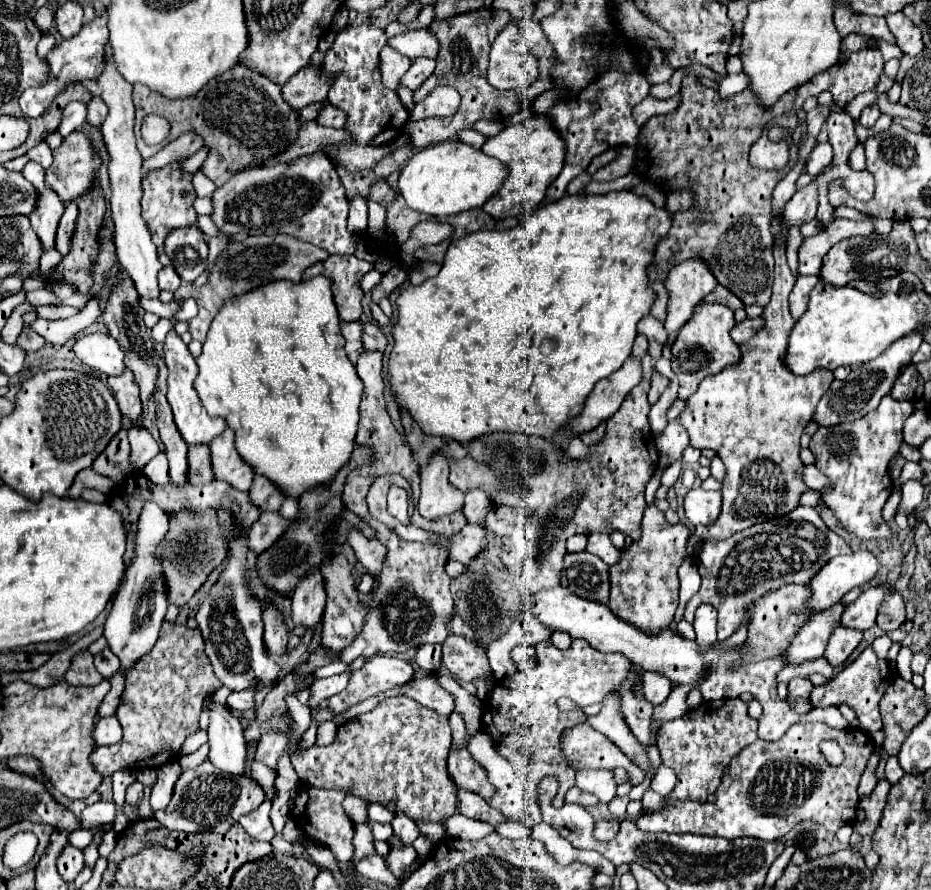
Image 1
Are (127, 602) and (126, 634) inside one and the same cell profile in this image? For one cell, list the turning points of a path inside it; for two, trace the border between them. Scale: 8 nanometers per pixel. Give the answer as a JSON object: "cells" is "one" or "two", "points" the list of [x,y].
{"cells":"one","points":[[126,618]]}

